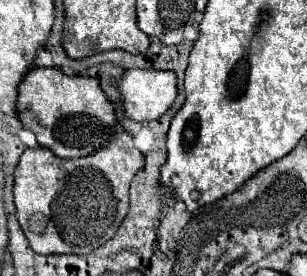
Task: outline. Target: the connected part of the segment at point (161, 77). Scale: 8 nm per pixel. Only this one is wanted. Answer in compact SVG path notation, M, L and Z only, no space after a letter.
M128 69L118 83L124 115L132 121L152 121L170 109L176 99L176 75L172 71Z

